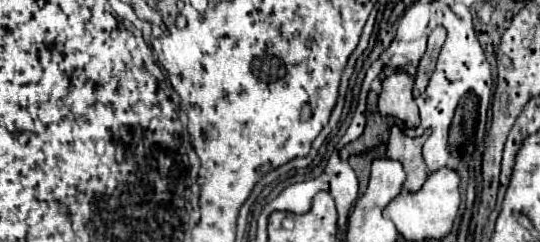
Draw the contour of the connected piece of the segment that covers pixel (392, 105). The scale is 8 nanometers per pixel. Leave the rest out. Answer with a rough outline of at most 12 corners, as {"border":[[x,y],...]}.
{"border":[[398,71],[382,81],[380,115],[418,127],[414,77]]}

